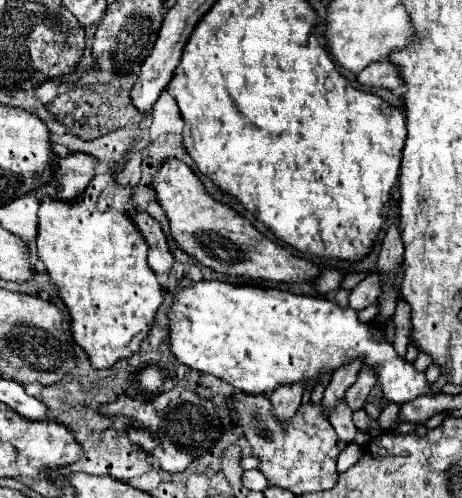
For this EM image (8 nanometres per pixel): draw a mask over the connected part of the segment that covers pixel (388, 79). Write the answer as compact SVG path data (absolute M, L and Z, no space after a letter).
M388 61L372 63L364 71L360 71L360 75L356 75L356 81L366 87L388 87L388 89L396 89L402 85L398 69L392 67L392 63Z

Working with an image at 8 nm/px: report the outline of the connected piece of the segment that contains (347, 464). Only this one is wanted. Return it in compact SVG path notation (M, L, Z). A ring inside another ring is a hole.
M348 443L346 449L340 453L338 457L338 471L346 471L350 469L358 459L362 457L362 447L356 443Z

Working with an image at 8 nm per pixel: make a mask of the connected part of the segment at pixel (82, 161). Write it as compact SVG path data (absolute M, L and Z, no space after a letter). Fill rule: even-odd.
M76 153L64 159L54 159L52 167L56 167L56 175L52 175L48 183L56 183L58 199L72 201L86 189L86 185L94 177L96 159L84 153Z

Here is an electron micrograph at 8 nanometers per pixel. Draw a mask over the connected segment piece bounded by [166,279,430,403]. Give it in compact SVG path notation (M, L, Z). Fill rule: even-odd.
M198 281L190 287L176 287L172 307L166 311L168 317L168 345L180 363L190 369L210 373L218 379L224 379L232 387L258 395L270 395L280 385L290 385L306 381L306 389L314 389L320 373L332 373L340 365L350 363L358 357L364 357L364 365L380 367L378 381L382 385L382 397L392 403L406 403L418 395L430 395L430 385L426 383L424 373L418 373L412 363L406 363L396 355L392 343L382 335L382 329L376 325L362 323L352 309L342 309L334 301L322 297L294 295L290 291L274 287L256 287L256 285L230 285L226 281Z

